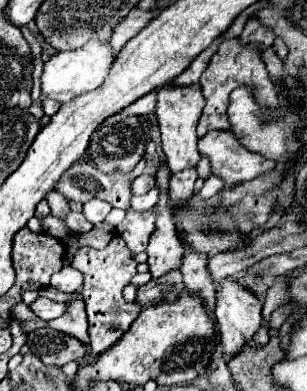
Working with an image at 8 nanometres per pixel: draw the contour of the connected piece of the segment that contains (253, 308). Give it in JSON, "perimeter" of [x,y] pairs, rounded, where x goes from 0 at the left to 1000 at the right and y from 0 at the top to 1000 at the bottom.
{"perimeter":[[[736,716],[704,757],[704,818],[723,859],[723,910],[762,916],[795,895],[795,880],[827,864],[853,834],[853,772],[775,737],[762,716]]]}

